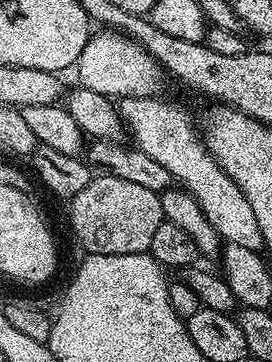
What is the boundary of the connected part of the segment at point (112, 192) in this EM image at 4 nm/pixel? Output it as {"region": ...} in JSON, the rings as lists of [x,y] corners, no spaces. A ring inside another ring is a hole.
{"region":[[[101,173],[70,200],[68,218],[76,238],[88,254],[146,254],[158,224],[165,222],[159,193],[130,180]]]}

